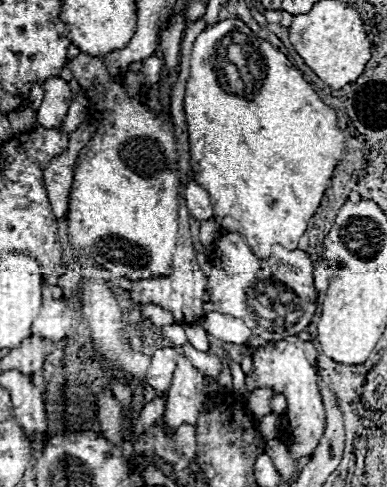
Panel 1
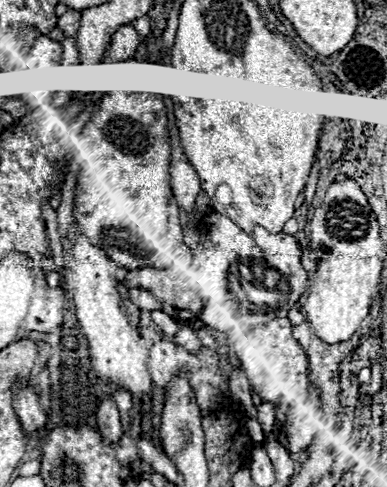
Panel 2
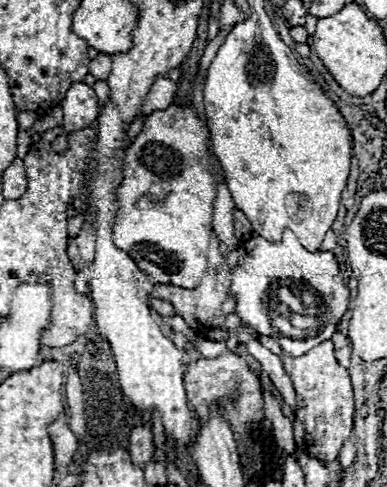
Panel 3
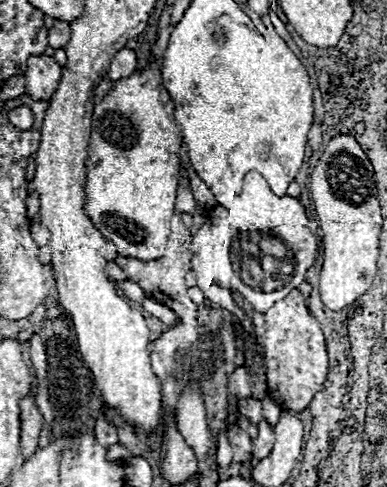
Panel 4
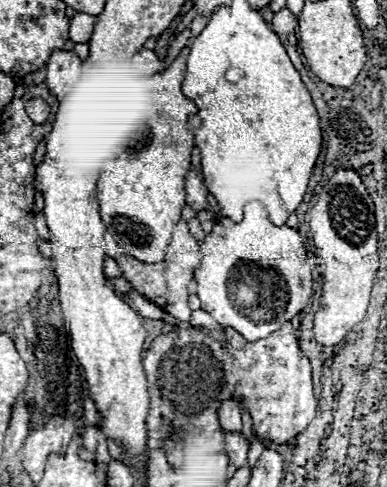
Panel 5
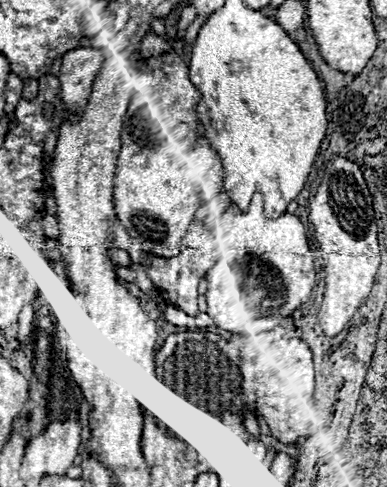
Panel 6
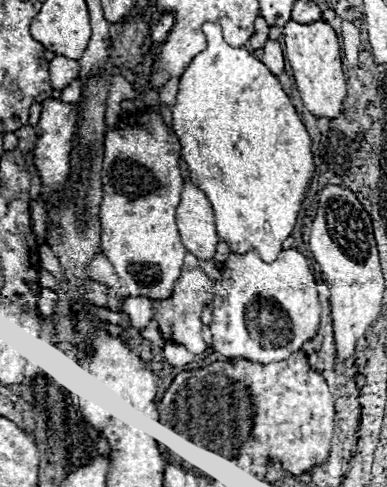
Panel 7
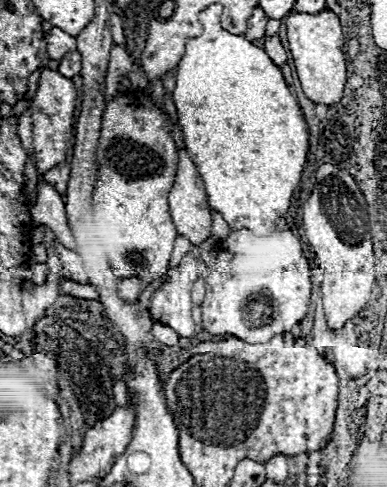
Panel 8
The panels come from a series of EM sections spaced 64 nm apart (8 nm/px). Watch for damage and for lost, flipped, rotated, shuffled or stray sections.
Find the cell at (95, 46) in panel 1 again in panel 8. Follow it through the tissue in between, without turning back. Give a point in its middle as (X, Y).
(64, 0)

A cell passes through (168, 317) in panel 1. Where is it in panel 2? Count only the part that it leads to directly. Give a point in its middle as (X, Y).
(144, 299)

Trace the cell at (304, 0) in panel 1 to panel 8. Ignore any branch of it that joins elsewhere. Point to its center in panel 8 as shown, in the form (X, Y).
(313, 2)

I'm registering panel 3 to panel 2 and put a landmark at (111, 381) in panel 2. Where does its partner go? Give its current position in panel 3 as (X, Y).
(142, 394)

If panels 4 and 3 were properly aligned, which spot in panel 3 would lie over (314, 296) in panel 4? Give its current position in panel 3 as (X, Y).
(346, 346)

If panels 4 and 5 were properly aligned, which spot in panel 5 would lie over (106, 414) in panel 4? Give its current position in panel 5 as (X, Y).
(94, 413)

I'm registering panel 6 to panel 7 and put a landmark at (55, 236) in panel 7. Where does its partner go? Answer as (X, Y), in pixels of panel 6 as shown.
(65, 184)

